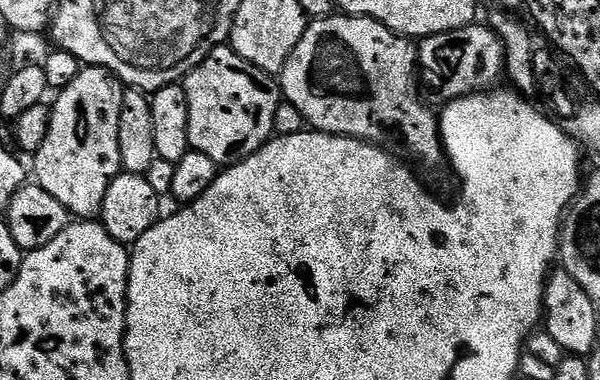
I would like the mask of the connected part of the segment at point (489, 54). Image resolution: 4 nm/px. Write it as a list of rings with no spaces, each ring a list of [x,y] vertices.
[[[488,24],[464,25],[455,31],[424,38],[417,45],[417,71],[424,100],[448,103],[496,86],[505,73],[505,49]]]

